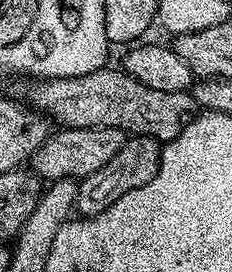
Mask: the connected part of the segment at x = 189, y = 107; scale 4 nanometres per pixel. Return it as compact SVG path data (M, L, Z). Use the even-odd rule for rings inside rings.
M110 70L35 82L30 91L29 106L63 128L118 127L131 136L148 135L159 141L175 139L193 121L196 114L193 94L184 91L166 93L164 89L144 85L127 75L125 70Z

